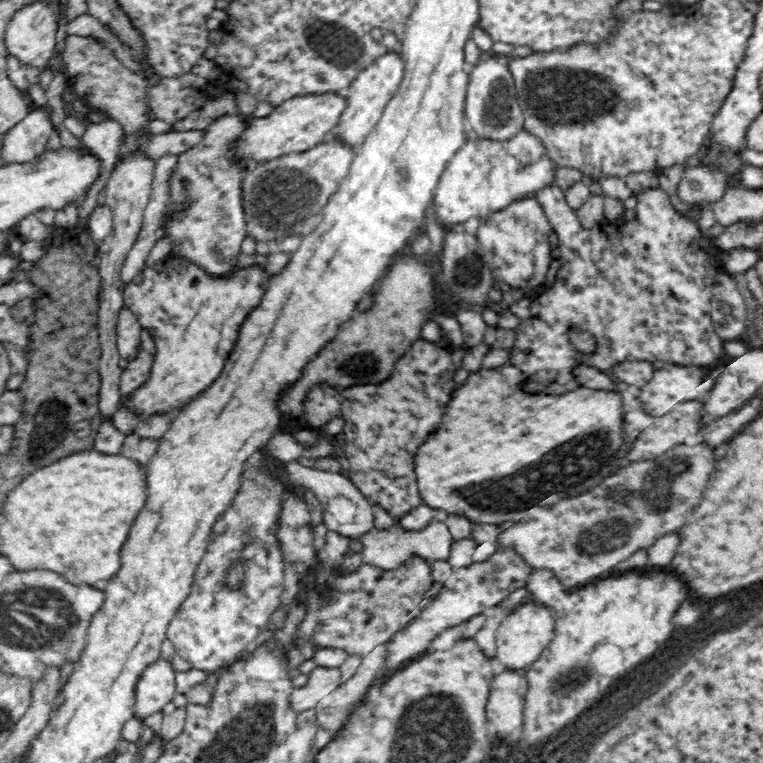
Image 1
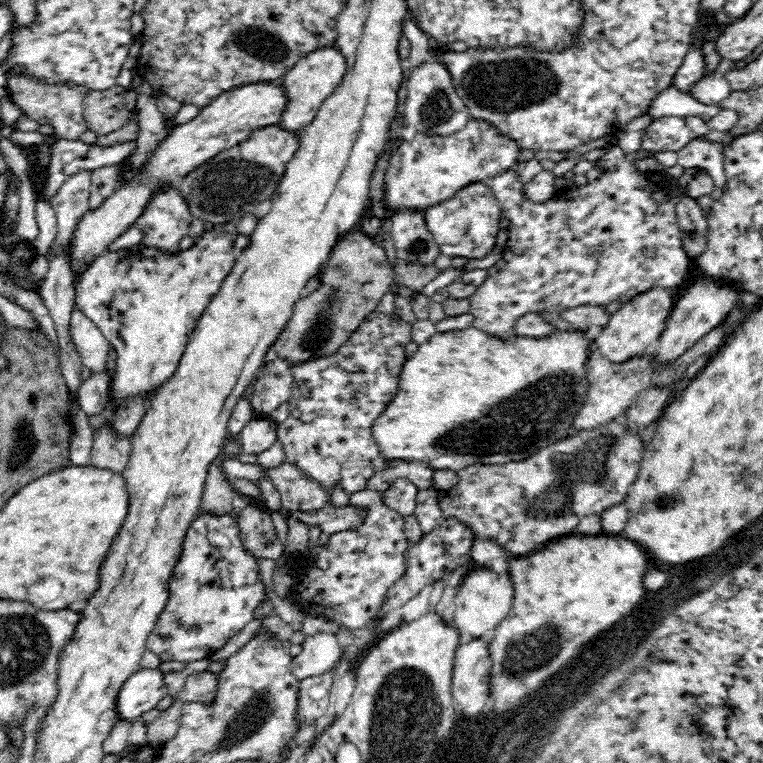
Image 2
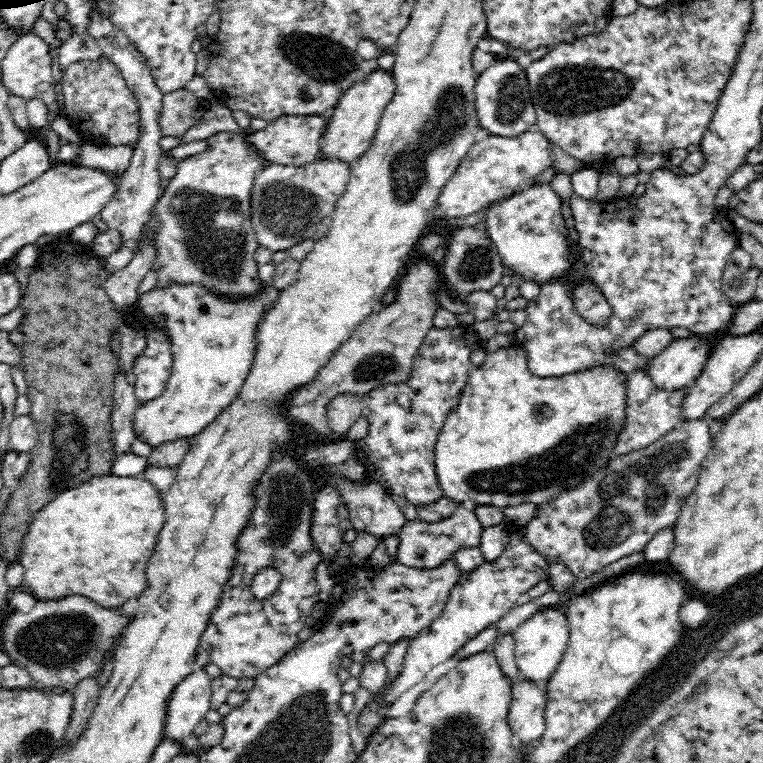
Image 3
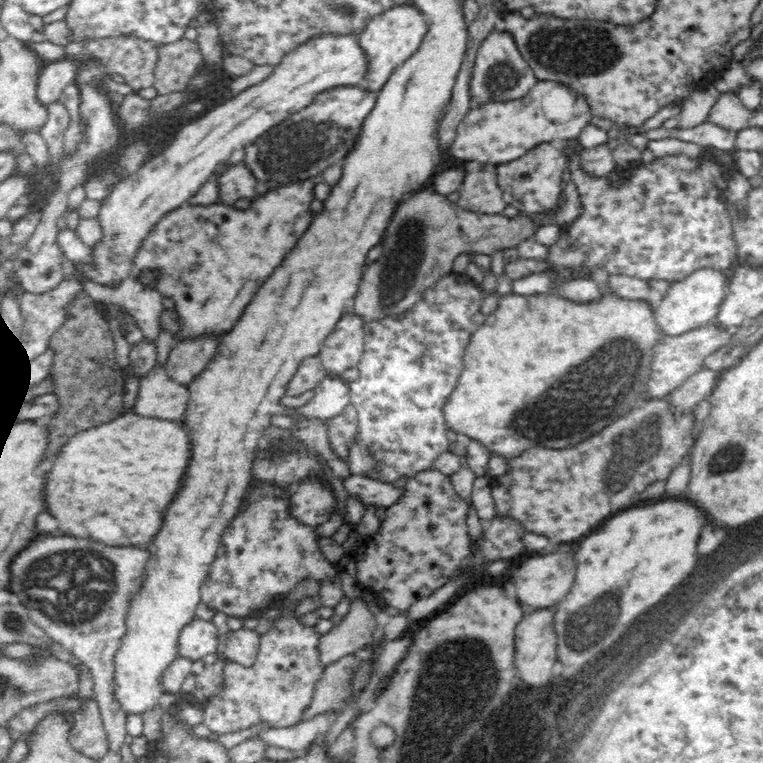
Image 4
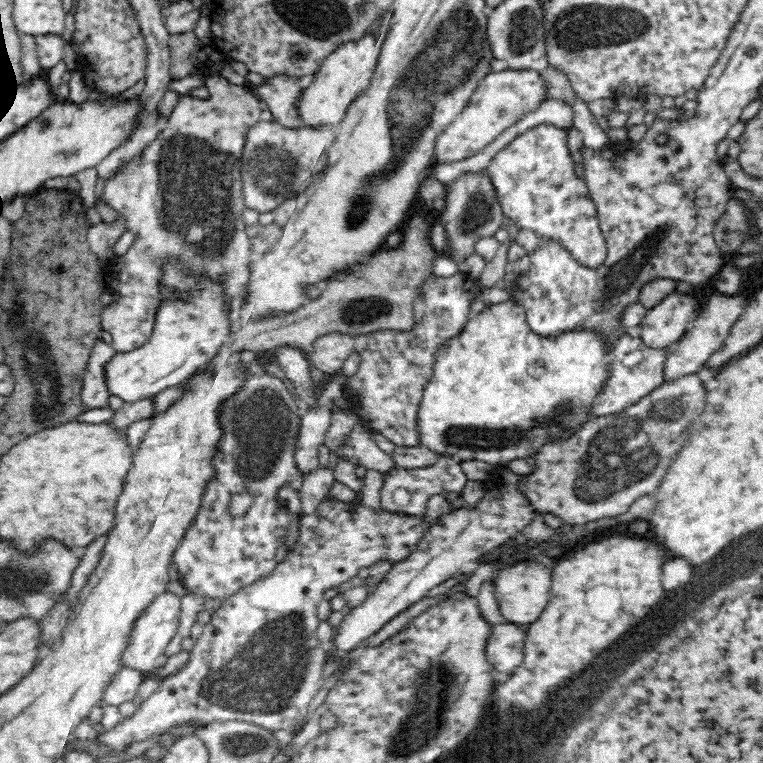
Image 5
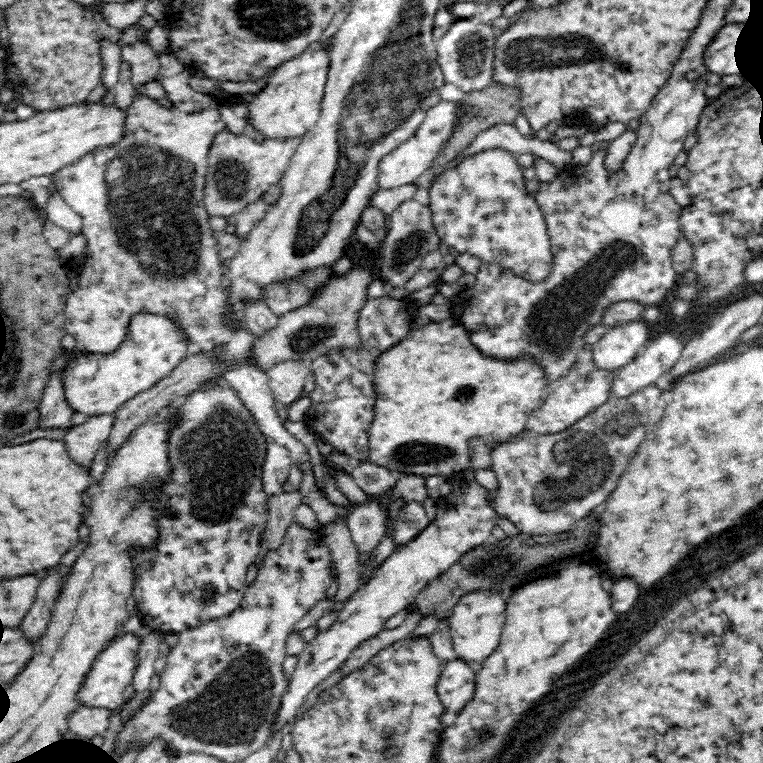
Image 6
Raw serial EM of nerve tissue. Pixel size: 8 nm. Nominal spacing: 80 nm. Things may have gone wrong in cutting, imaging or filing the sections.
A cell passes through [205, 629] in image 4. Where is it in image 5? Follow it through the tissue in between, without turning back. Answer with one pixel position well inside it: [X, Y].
[160, 624]

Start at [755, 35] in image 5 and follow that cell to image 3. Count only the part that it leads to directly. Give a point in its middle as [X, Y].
[659, 258]

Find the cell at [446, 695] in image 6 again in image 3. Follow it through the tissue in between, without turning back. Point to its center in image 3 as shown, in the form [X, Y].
[527, 717]

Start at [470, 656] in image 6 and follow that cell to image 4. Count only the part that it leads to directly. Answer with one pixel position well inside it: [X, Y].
[542, 581]

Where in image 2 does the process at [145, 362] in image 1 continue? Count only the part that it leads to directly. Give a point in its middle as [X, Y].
[93, 394]

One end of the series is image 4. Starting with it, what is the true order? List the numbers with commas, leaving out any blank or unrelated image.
4, 2, 1, 3, 5, 6

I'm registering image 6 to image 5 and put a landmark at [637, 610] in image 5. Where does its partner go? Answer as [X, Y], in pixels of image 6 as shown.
[593, 631]

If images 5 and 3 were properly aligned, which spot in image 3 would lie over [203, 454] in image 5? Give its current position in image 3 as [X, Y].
[220, 533]

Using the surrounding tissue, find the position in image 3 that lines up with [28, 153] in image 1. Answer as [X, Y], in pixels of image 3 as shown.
[32, 179]

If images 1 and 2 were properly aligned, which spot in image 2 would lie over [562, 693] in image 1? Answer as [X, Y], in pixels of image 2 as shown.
[522, 667]

